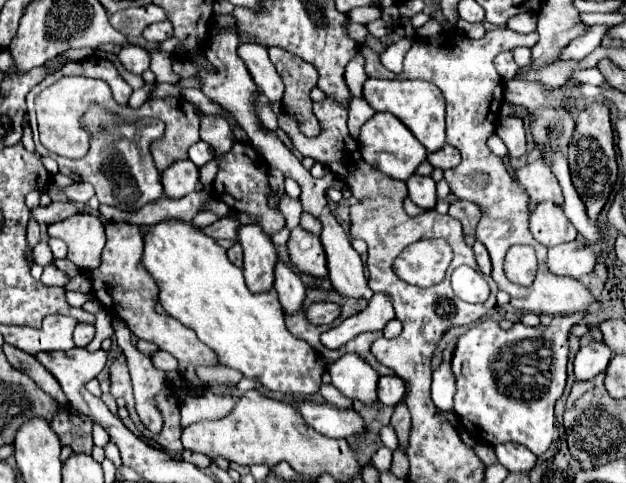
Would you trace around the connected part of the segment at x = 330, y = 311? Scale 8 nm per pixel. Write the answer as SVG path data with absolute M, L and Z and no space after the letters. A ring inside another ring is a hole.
M330 302L312 304L308 308L308 320L312 320L312 324L330 324L338 314L340 314L340 308Z

